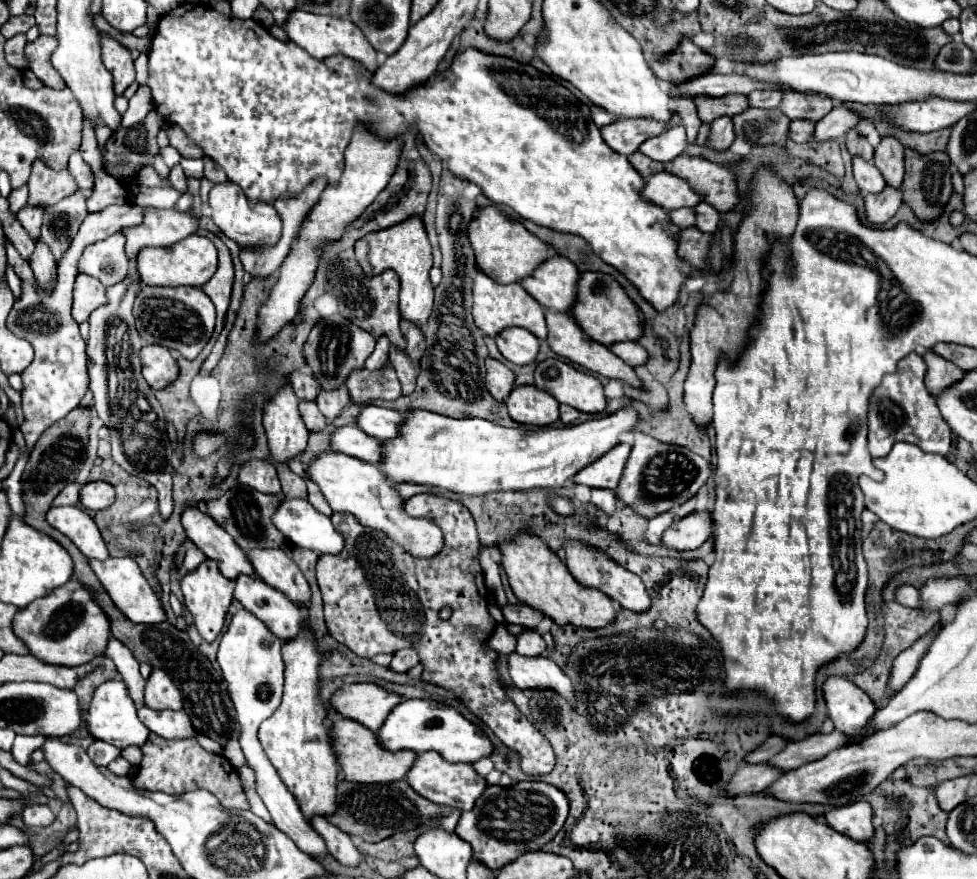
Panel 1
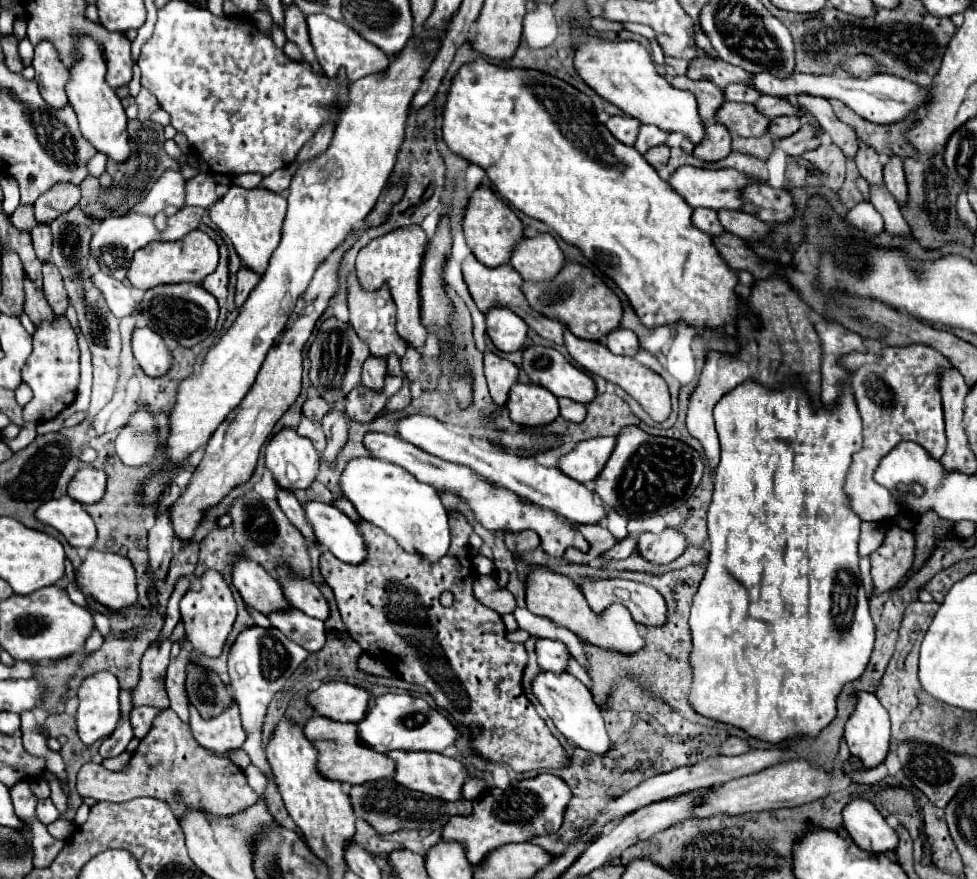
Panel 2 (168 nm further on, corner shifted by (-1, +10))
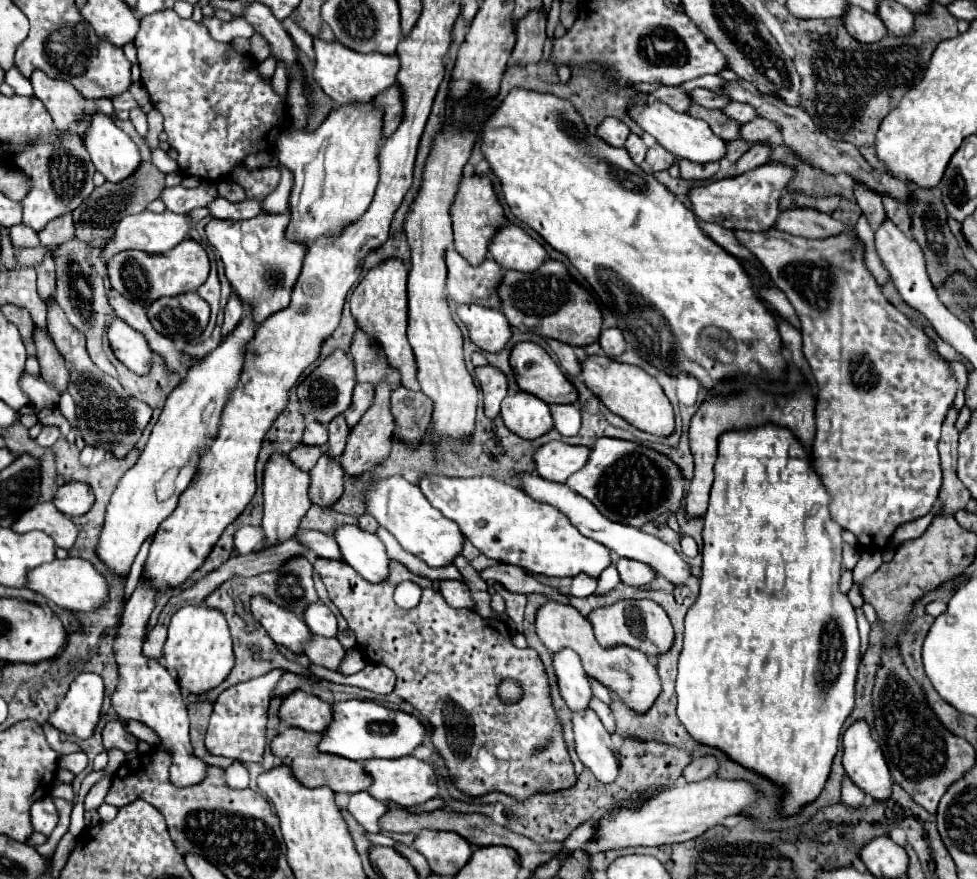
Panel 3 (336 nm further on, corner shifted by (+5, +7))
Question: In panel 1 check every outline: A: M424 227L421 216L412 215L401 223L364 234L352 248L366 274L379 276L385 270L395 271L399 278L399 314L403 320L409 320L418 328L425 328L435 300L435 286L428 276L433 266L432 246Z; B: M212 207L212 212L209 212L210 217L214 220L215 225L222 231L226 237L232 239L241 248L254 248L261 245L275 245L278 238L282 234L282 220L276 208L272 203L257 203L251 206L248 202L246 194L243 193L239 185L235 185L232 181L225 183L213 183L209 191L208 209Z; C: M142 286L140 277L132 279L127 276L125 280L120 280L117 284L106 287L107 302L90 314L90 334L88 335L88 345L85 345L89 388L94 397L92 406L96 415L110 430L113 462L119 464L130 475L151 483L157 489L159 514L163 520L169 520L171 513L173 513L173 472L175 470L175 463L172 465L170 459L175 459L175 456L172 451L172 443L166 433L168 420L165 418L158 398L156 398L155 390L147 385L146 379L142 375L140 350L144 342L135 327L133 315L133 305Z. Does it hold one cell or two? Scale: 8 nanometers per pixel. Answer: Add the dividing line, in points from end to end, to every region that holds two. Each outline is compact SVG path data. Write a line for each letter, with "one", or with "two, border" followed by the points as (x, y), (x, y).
A: one
B: one
C: one

